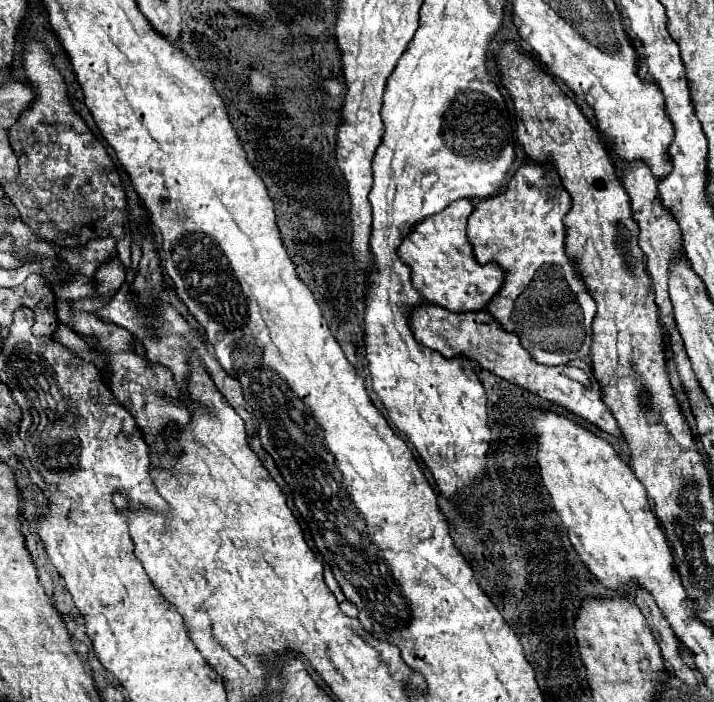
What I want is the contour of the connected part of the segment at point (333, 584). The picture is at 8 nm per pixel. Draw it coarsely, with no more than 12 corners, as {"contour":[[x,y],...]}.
{"contour":[[326,567],[324,579],[330,591],[336,595],[338,603],[342,603],[346,597],[334,579],[330,567]]}

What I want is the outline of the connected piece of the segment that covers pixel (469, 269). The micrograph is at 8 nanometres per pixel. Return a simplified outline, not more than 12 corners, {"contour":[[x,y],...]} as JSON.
{"contour":[[458,199],[400,245],[430,305],[482,311],[504,269],[480,265]]}

